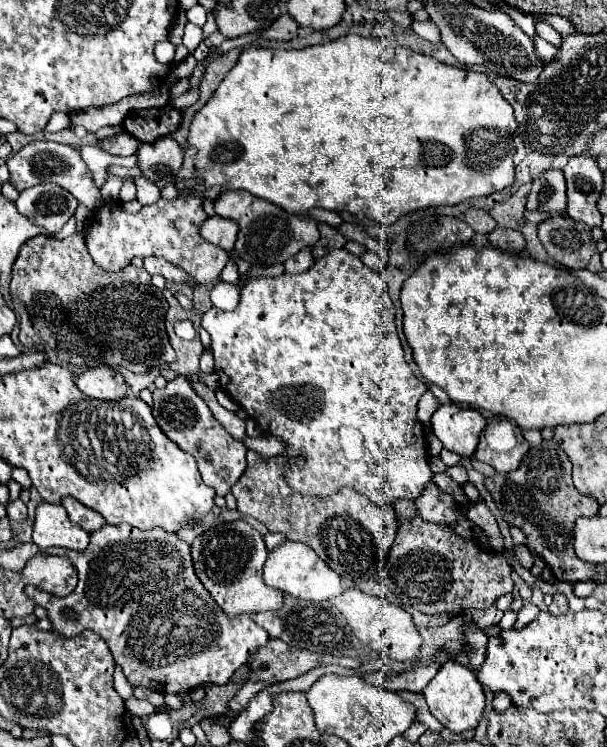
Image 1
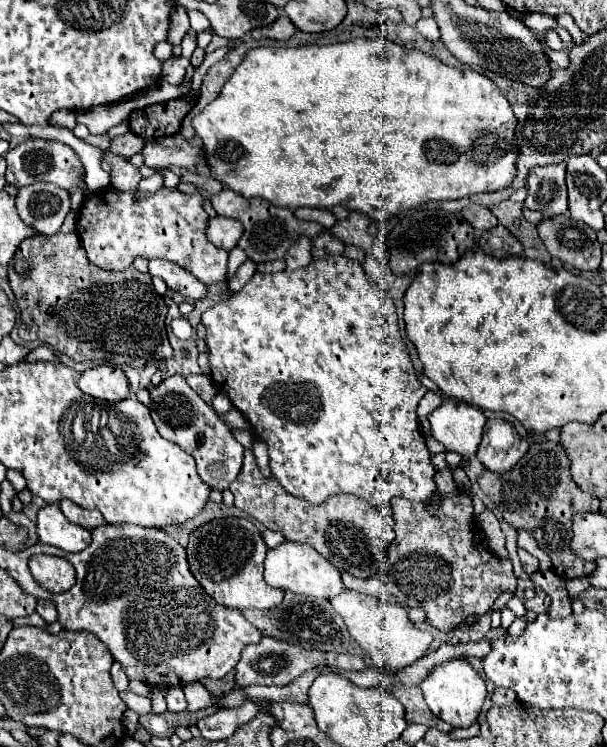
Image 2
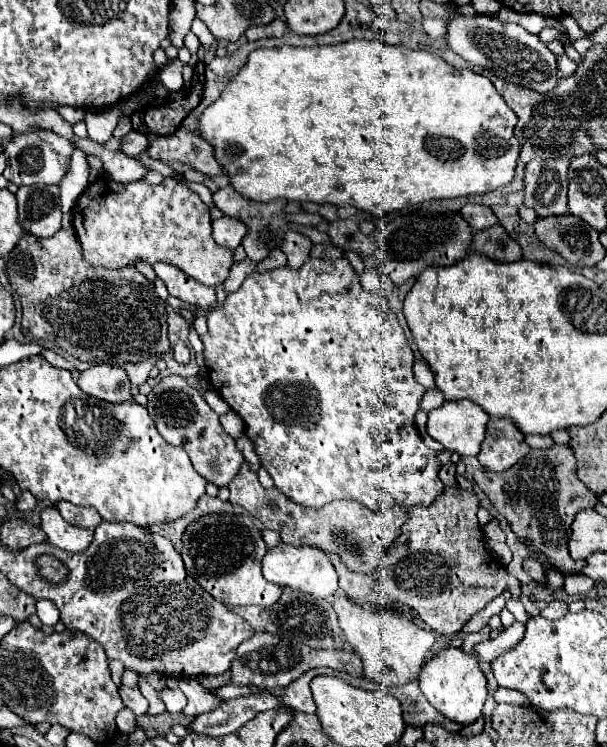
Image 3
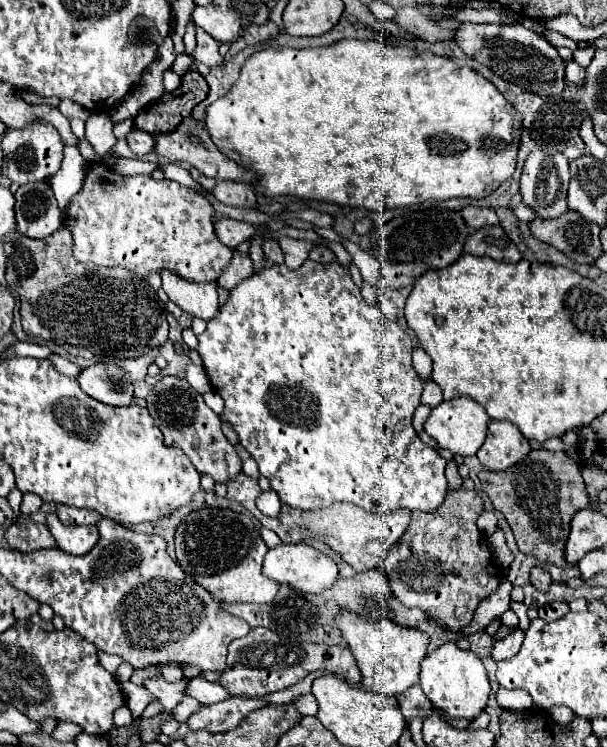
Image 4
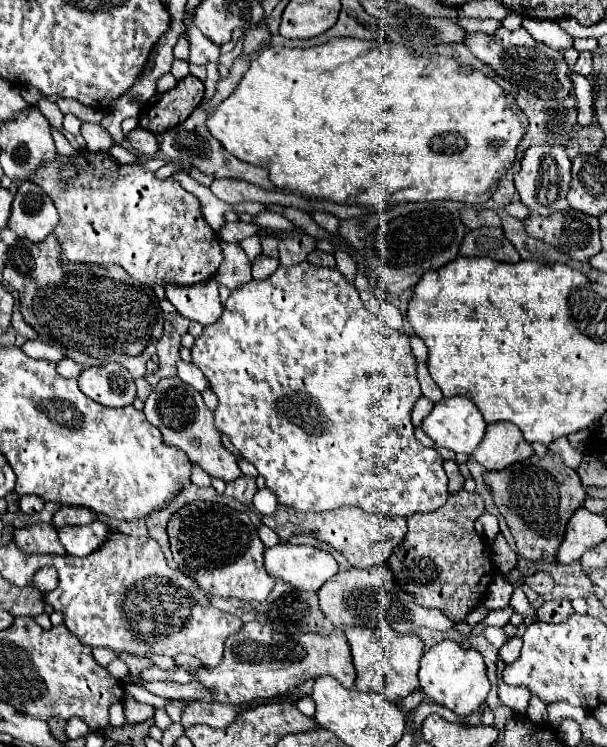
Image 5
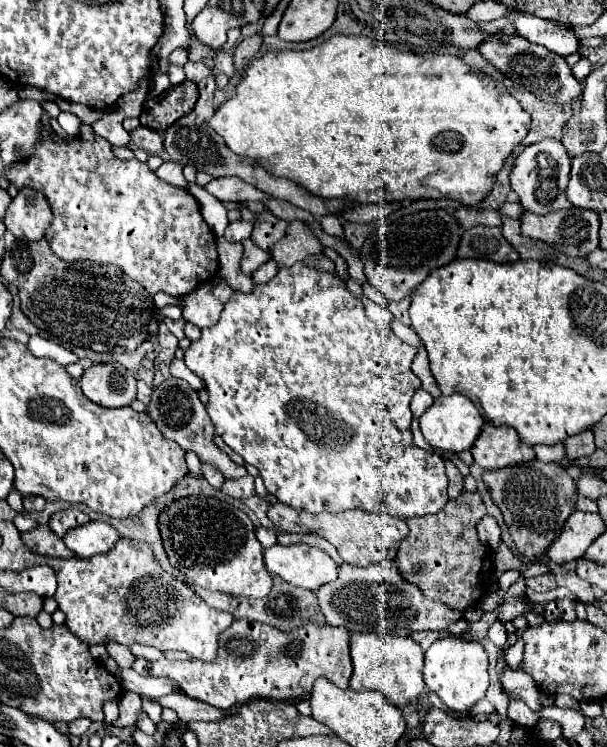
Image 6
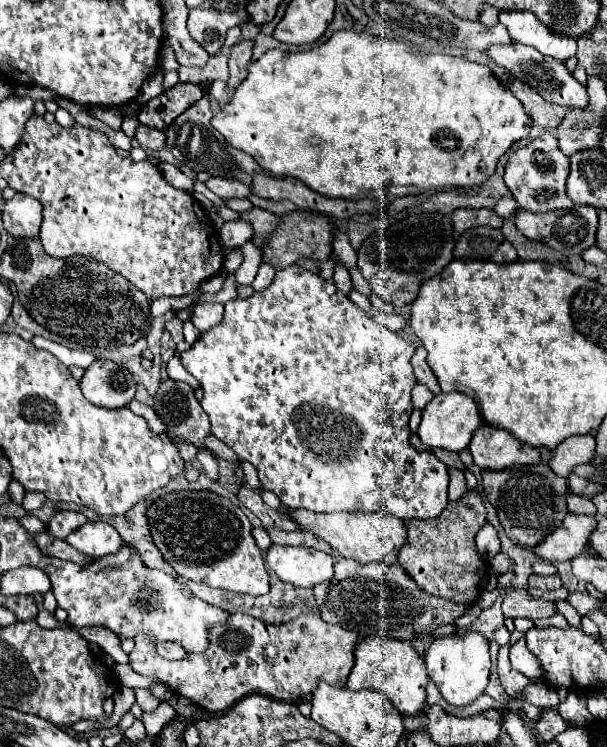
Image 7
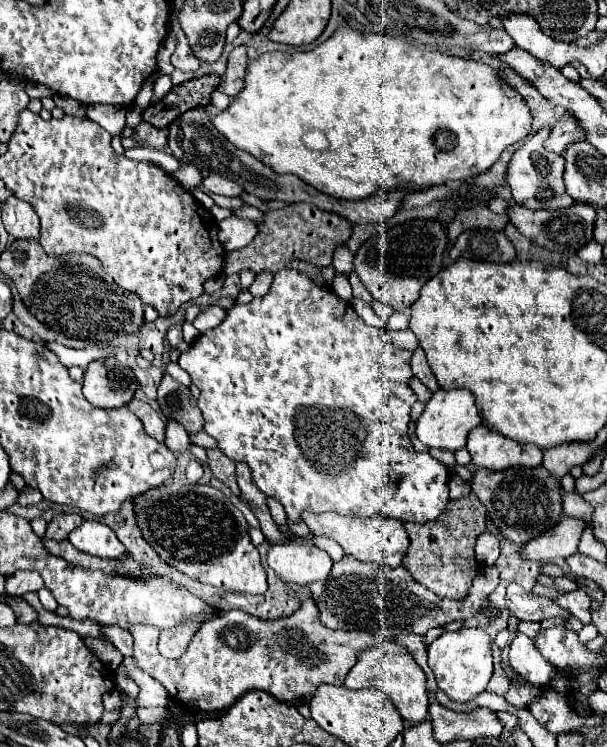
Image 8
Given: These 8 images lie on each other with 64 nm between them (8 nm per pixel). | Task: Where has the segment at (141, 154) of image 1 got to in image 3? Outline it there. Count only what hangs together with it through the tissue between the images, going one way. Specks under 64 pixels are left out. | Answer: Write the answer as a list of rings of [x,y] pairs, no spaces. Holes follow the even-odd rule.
[[[178,128],[170,136],[150,136],[150,146],[146,154],[152,160],[190,164],[193,169],[206,176],[224,174],[212,154],[212,146],[196,132],[184,132],[182,128]]]

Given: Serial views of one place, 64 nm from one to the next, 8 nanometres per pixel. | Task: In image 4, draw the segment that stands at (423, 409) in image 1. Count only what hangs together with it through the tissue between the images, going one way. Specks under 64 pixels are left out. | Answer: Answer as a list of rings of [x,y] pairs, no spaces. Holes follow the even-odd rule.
[[[426,382],[424,394],[422,394],[422,404],[436,408],[440,402],[442,402],[442,390],[436,386],[436,382]]]

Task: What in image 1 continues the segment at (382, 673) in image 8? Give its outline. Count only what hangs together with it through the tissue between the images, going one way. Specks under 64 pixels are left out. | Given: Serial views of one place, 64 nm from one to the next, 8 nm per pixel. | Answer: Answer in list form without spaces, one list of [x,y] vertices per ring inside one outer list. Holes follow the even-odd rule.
[[[358,588],[344,590],[340,596],[330,598],[330,604],[336,606],[344,614],[344,618],[352,626],[354,634],[364,644],[378,650],[382,656],[398,660],[398,662],[406,662],[406,660],[410,662],[410,660],[416,658],[418,648],[422,644],[422,638],[418,636],[418,630],[416,630],[416,626],[412,622],[412,616],[406,610],[402,610],[402,608],[398,608],[398,606],[378,598],[378,596],[366,594],[366,592],[358,590]]]

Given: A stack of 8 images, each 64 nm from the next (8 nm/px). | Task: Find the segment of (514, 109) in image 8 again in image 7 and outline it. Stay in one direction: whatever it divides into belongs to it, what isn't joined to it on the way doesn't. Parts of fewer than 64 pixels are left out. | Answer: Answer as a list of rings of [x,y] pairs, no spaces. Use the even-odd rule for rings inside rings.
[[[340,30],[334,32],[330,40],[316,46],[314,50],[288,52],[288,54],[284,54],[282,50],[270,50],[262,58],[254,60],[248,68],[246,80],[236,88],[234,98],[226,106],[222,106],[222,110],[212,118],[212,126],[226,138],[226,142],[232,148],[252,154],[252,158],[266,172],[272,172],[274,176],[284,176],[284,174],[296,176],[298,180],[304,180],[308,188],[320,192],[322,196],[348,198],[348,200],[364,200],[364,198],[392,200],[400,196],[418,196],[424,192],[442,192],[442,190],[458,190],[460,194],[466,194],[480,188],[494,174],[500,156],[506,154],[514,142],[530,134],[532,120],[524,112],[520,100],[516,100],[516,96],[492,76],[488,66],[480,66],[448,54],[420,54],[418,50],[402,42],[378,38],[372,34],[360,34],[352,30]]]

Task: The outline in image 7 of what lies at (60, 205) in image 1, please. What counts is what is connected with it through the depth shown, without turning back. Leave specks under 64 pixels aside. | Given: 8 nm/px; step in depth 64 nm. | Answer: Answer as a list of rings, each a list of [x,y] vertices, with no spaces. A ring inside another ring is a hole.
[[[18,192],[2,208],[4,226],[16,238],[38,238],[42,224],[42,204],[34,196]]]

